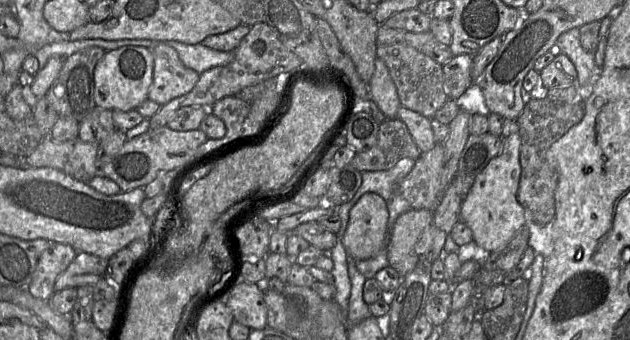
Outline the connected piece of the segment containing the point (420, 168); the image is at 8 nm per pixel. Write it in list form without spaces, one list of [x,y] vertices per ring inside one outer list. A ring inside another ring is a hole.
[[[437,143],[431,150],[422,152],[416,159],[412,170],[399,185],[399,193],[410,204],[412,209],[434,211],[441,201],[441,177],[444,166],[444,146]]]

